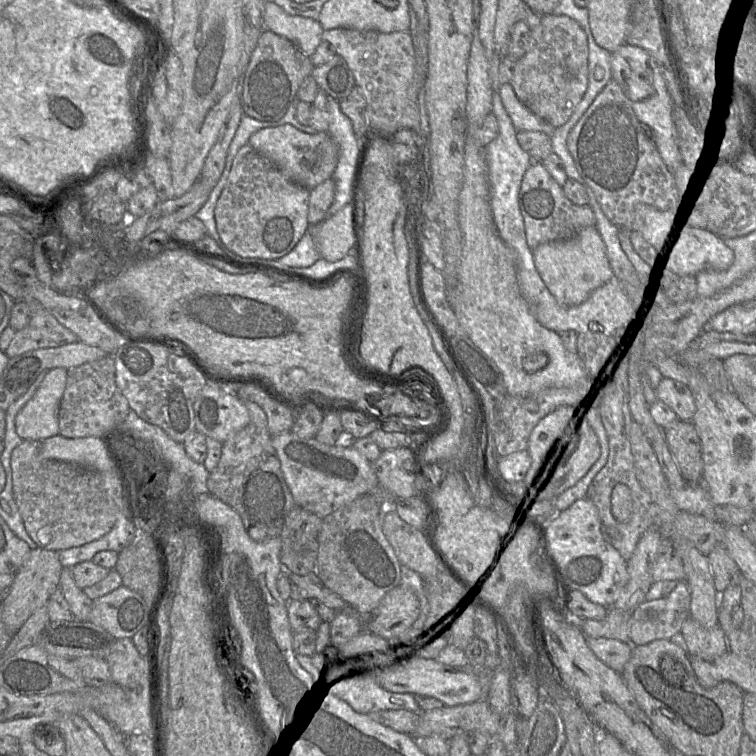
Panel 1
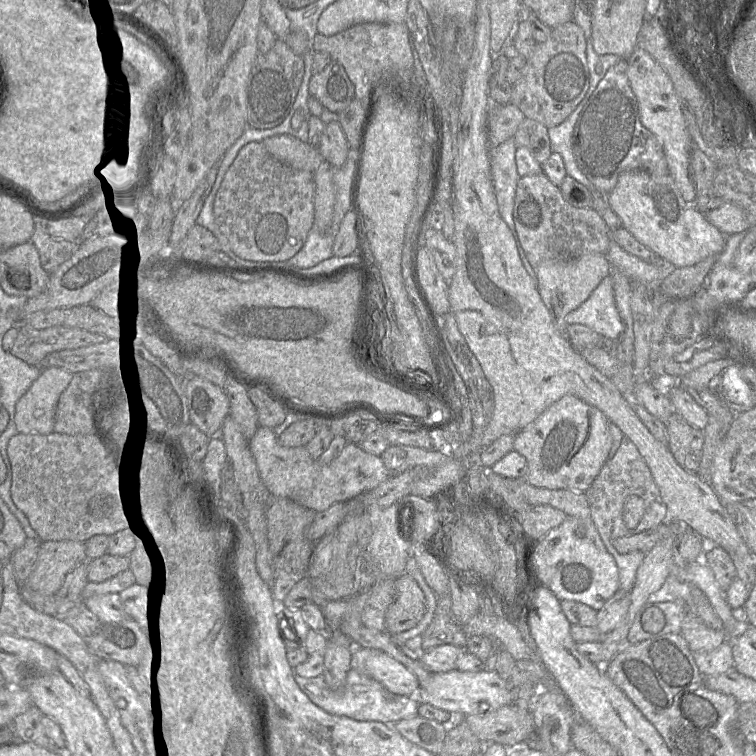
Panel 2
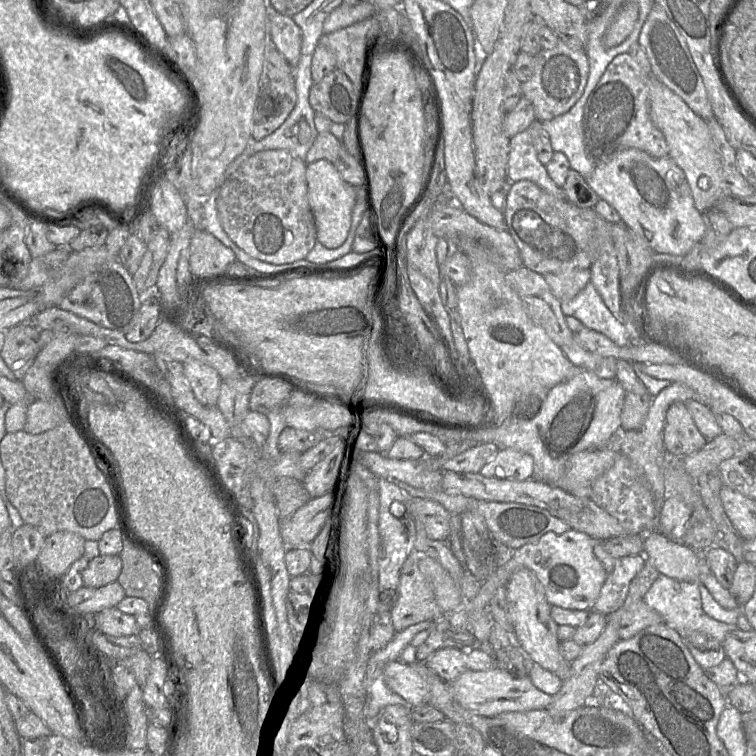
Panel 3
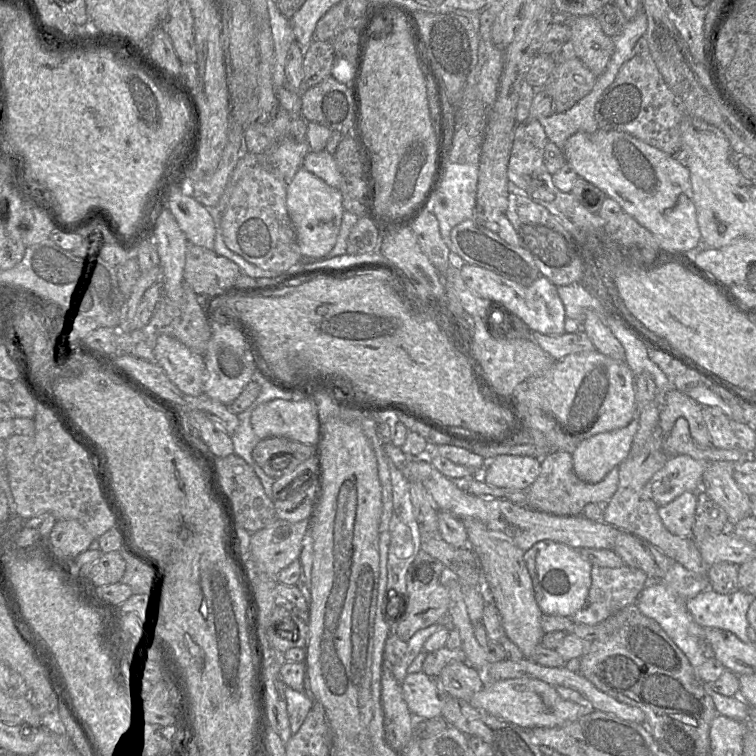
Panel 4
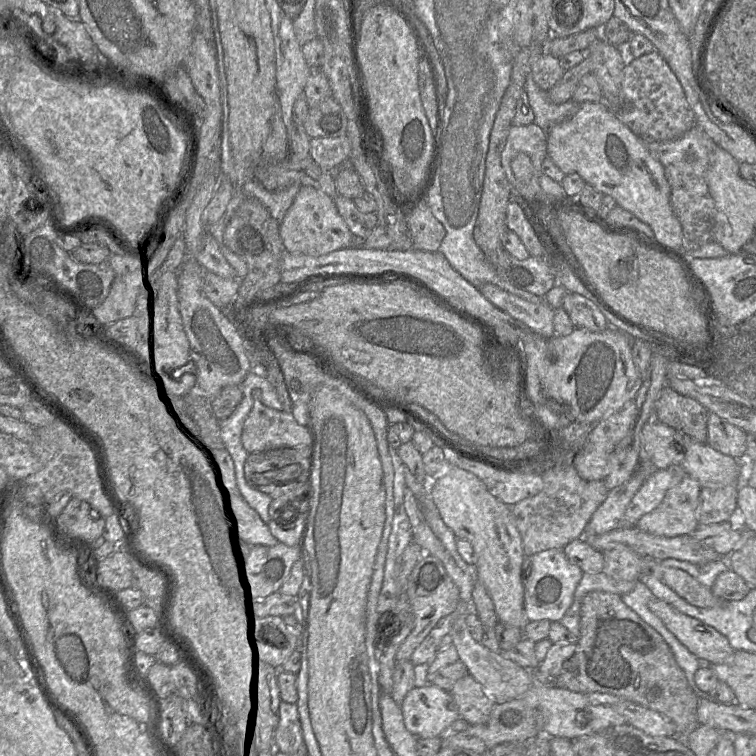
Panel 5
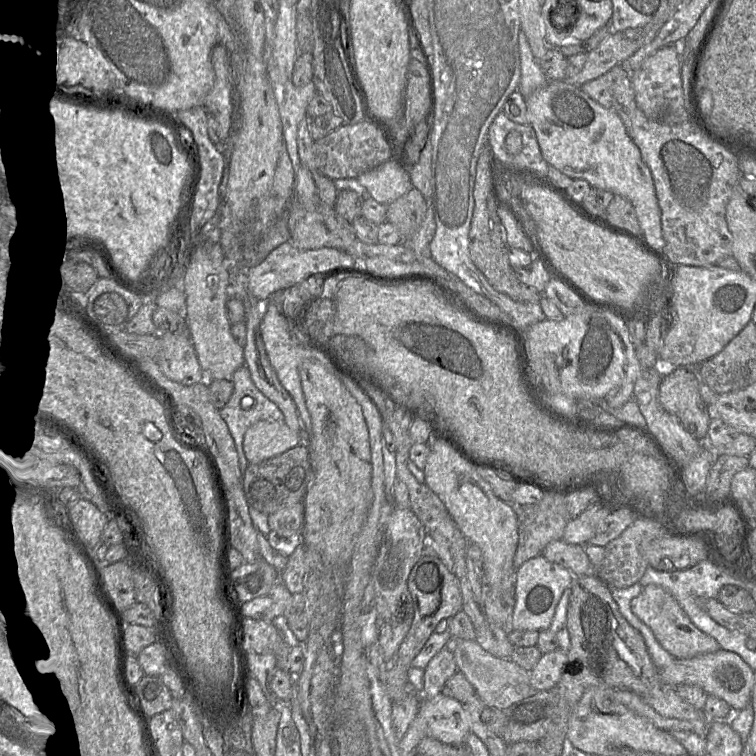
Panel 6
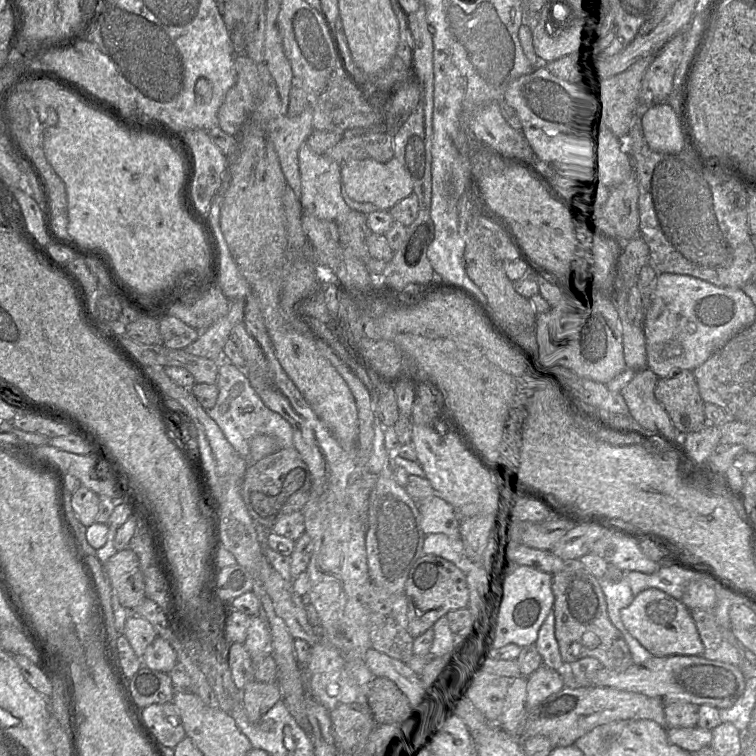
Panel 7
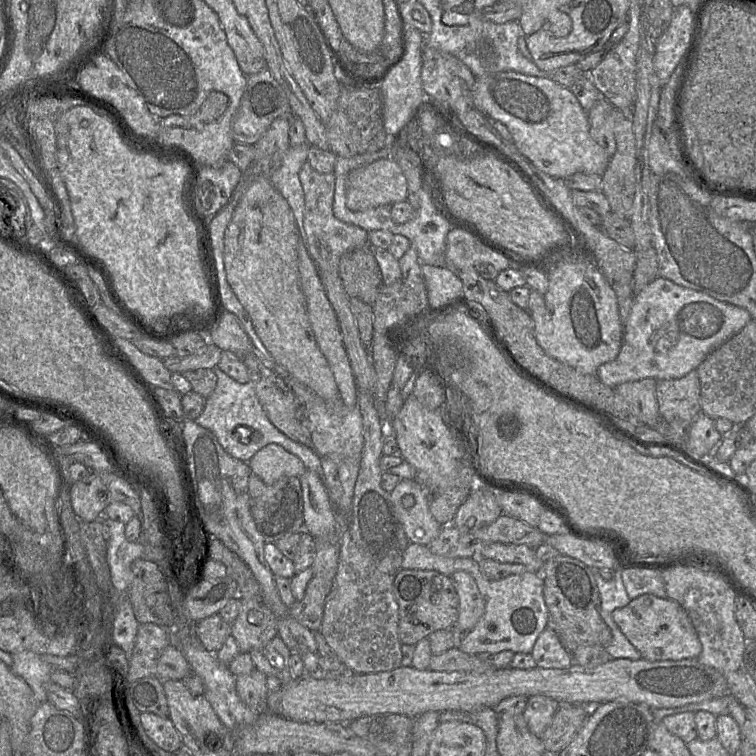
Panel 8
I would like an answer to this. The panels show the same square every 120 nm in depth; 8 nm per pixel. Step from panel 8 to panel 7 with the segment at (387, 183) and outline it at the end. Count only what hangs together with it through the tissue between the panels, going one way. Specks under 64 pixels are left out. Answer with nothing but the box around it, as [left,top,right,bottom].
[341,157,413,211]

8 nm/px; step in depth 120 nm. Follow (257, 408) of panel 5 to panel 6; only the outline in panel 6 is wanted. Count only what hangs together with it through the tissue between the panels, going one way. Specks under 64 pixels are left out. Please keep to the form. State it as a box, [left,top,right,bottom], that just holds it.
[243,420,300,464]

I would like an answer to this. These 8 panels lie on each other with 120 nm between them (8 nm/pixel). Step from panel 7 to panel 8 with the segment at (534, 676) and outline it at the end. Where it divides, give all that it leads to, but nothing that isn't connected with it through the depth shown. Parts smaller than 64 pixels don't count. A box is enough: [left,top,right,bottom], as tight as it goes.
[524,695,559,739]

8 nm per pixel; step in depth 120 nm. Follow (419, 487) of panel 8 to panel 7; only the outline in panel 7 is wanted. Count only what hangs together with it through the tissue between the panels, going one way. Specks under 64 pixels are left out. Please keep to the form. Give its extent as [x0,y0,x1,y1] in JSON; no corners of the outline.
[418,496,460,540]

